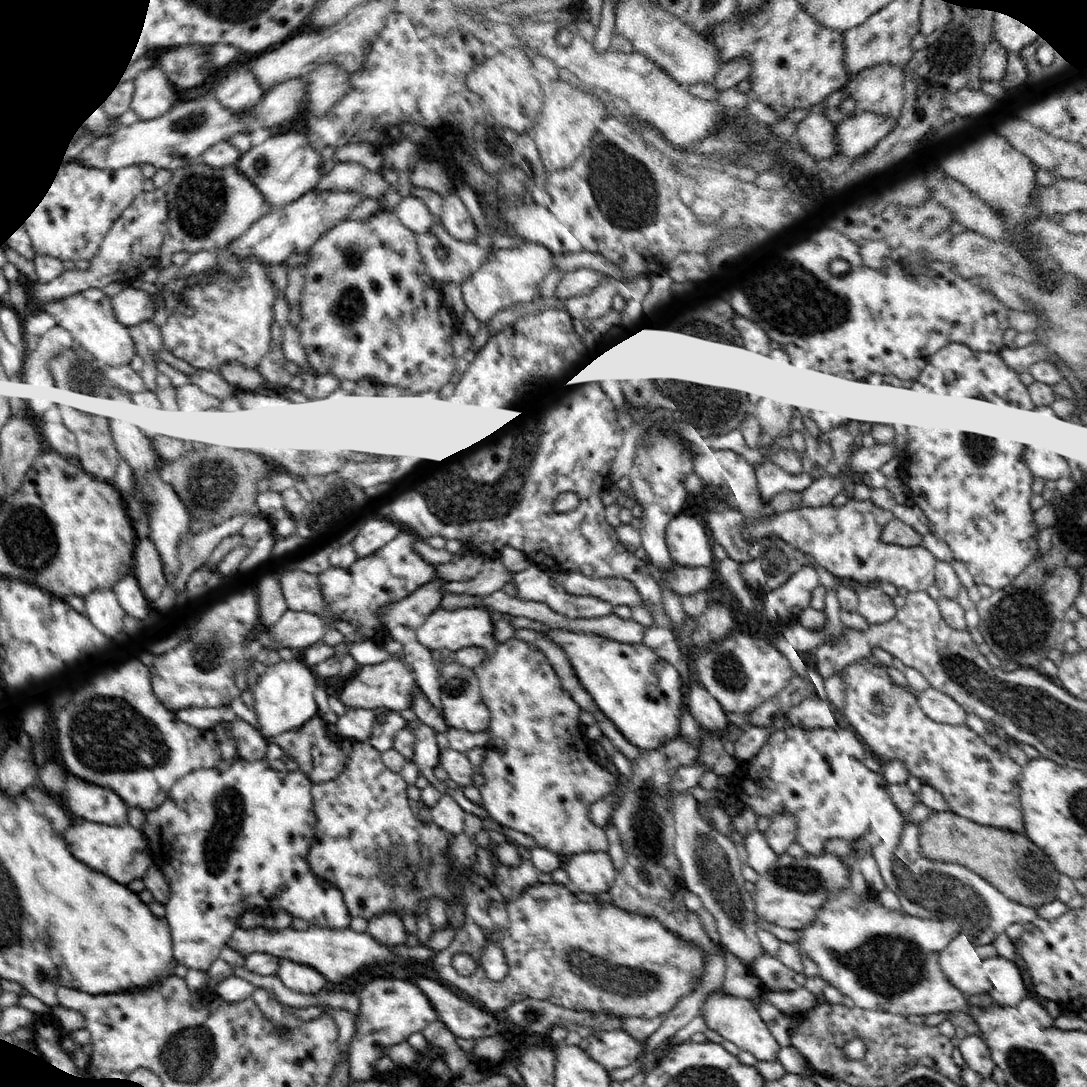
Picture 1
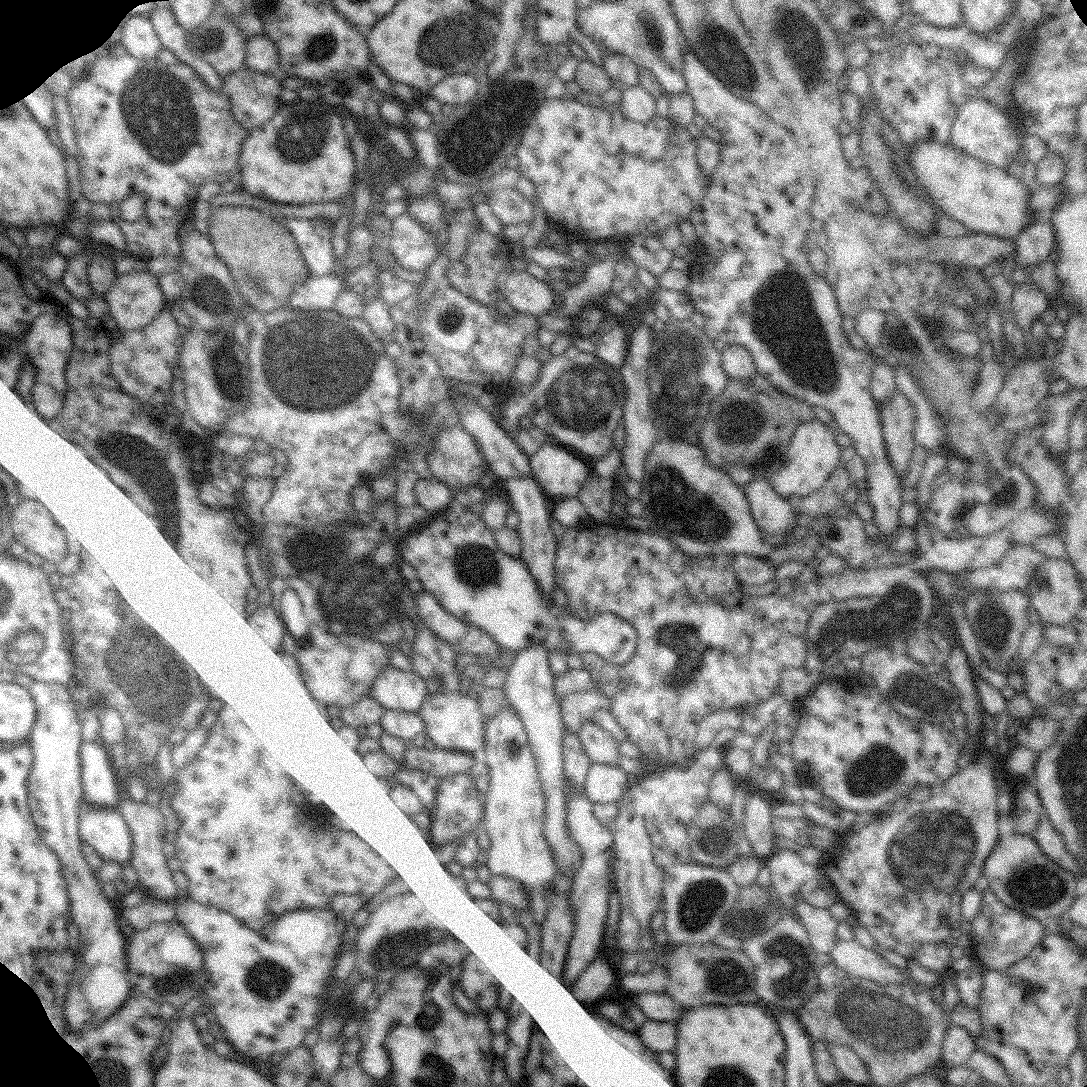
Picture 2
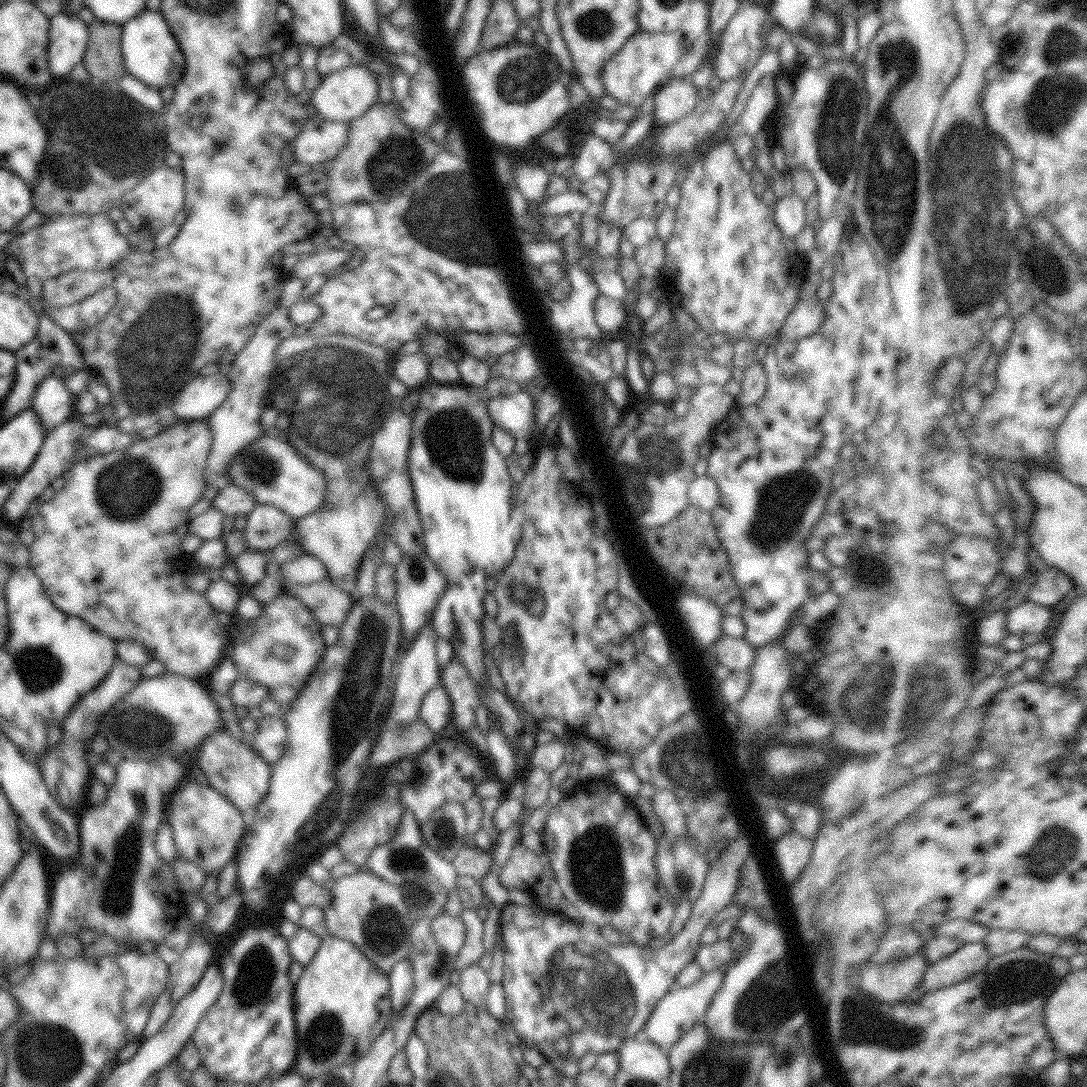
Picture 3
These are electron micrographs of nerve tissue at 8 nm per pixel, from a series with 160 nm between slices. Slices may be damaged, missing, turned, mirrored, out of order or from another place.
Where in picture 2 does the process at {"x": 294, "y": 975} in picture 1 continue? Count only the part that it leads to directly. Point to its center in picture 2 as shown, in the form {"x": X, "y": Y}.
{"x": 166, "y": 964}

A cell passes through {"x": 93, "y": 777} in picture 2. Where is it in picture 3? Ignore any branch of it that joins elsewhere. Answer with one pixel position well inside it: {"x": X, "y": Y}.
{"x": 52, "y": 404}

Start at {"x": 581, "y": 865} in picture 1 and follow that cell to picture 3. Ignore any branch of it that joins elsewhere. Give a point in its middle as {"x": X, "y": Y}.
{"x": 203, "y": 394}

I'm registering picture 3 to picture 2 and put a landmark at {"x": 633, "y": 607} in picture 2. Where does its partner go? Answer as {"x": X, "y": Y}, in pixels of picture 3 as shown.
{"x": 563, "y": 585}

